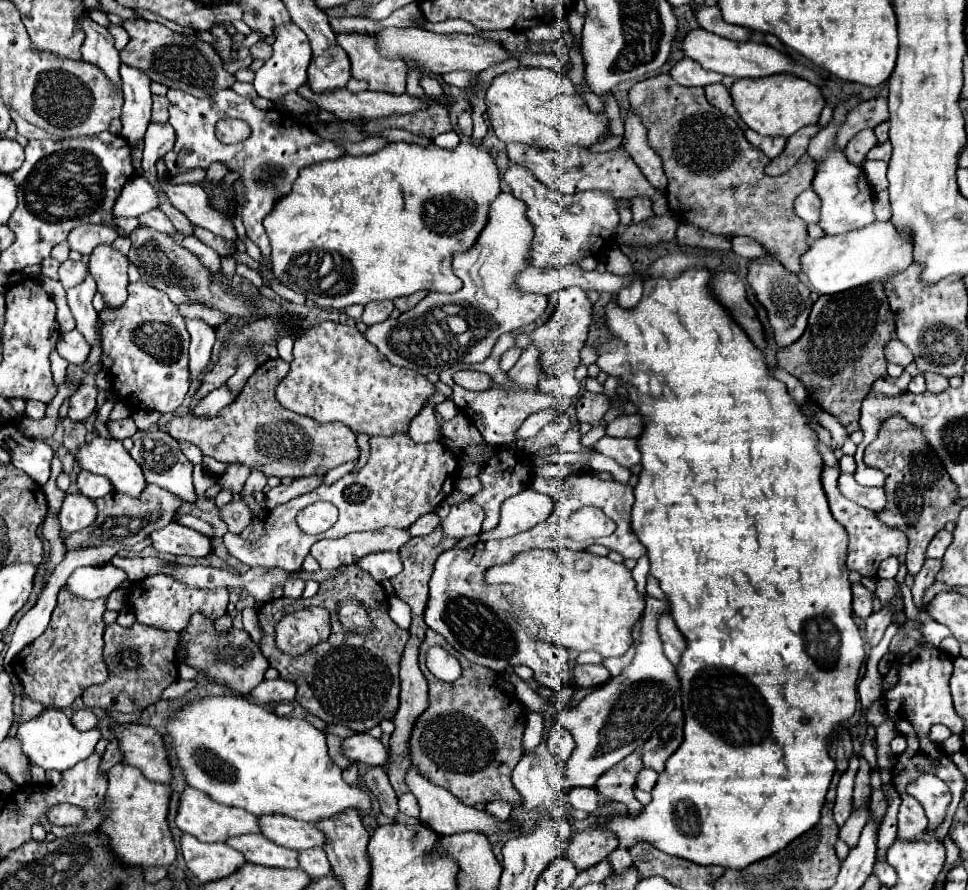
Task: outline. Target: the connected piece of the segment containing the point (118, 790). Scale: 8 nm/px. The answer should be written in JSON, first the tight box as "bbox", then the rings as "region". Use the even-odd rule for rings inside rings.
{"bbox":[100,764,176,868],"region":[[[116,764],[108,772],[108,794],[104,804],[104,822],[100,830],[108,834],[112,850],[124,858],[124,862],[136,862],[136,866],[164,866],[168,868],[176,860],[176,846],[168,826],[168,804],[172,786],[144,778],[144,774],[128,764]]]}

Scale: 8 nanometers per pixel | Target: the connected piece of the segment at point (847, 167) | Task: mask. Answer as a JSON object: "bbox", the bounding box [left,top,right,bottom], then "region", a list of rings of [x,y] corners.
{"bbox":[808,98,876,234],"region":[[[852,98],[852,100],[846,100],[842,106],[838,106],[834,110],[834,120],[822,132],[818,132],[808,144],[808,154],[812,158],[820,158],[820,170],[816,172],[812,188],[816,190],[816,194],[822,200],[822,216],[820,216],[818,224],[826,234],[842,234],[842,232],[858,230],[876,220],[876,216],[872,212],[874,192],[866,182],[864,170],[860,166],[852,166],[844,158],[842,150],[832,150],[832,138],[836,138],[836,126],[840,126],[840,118],[844,118],[846,110],[850,110],[852,106],[858,106],[858,104],[860,104],[860,100]]]}

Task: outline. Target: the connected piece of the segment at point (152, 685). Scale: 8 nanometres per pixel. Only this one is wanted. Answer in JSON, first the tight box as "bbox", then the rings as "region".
{"bbox":[82,624,180,712],"region":[[[108,624],[104,632],[104,660],[108,664],[110,676],[108,682],[88,688],[82,694],[82,700],[88,708],[102,708],[102,710],[116,710],[116,712],[142,712],[146,706],[156,704],[160,700],[160,694],[166,686],[170,686],[178,678],[178,658],[176,658],[176,646],[178,646],[180,634],[176,632],[164,632],[156,630],[152,626],[144,624],[132,624],[130,628],[122,628],[120,624]]]}

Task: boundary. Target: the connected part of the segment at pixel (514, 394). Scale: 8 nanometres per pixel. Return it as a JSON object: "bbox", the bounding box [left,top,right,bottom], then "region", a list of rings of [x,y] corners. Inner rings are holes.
{"bbox":[440,368,556,446],"region":[[[452,368],[440,374],[440,380],[452,388],[450,400],[458,406],[458,412],[462,412],[480,430],[480,434],[484,436],[486,444],[492,444],[492,446],[514,442],[514,432],[520,428],[520,424],[530,414],[556,406],[556,400],[552,396],[542,394],[538,388],[530,390],[530,392],[522,392],[522,390],[498,390],[498,388],[488,388],[488,390],[480,390],[480,392],[468,392],[468,390],[464,390],[464,388],[460,388],[460,386],[454,384],[452,374],[454,374]]]}

